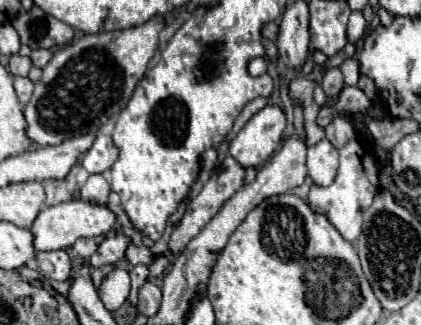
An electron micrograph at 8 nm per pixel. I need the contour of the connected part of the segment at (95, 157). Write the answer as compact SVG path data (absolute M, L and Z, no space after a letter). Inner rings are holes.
M99 133L93 147L83 155L81 165L89 173L103 173L103 171L111 169L111 165L117 161L117 157L119 157L119 149L115 147L113 139L105 133Z

